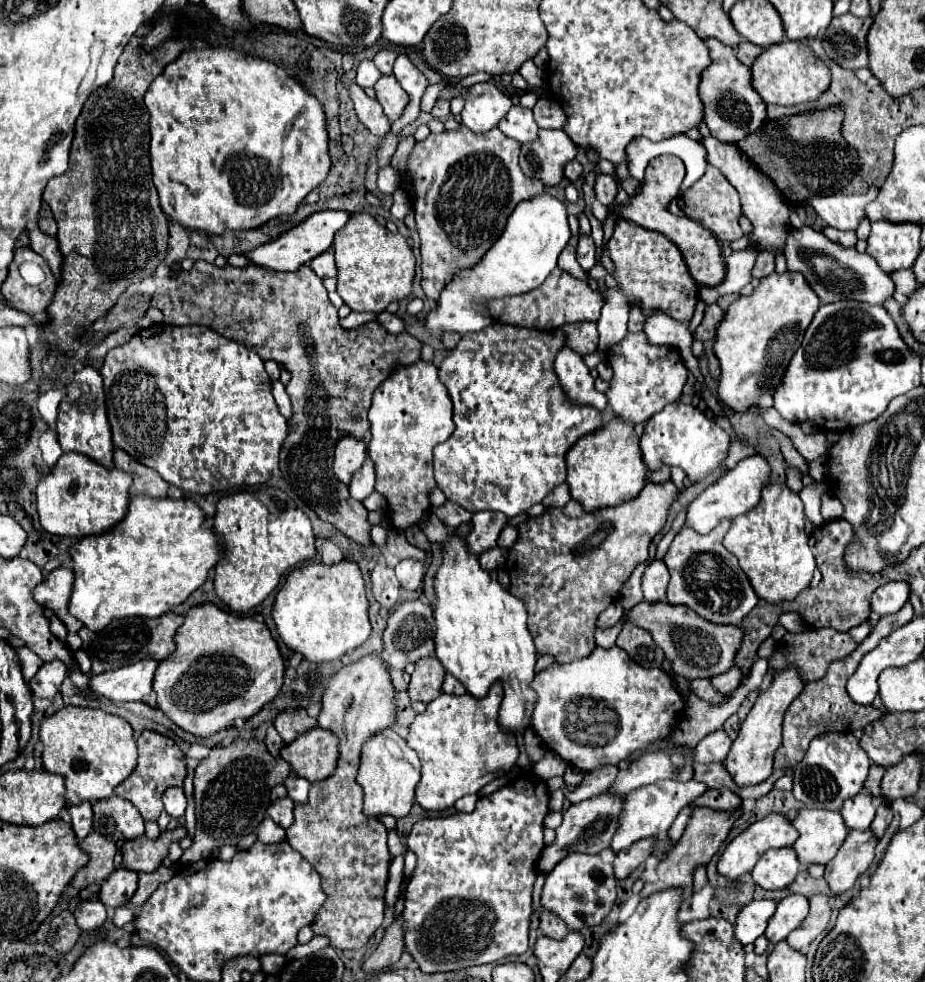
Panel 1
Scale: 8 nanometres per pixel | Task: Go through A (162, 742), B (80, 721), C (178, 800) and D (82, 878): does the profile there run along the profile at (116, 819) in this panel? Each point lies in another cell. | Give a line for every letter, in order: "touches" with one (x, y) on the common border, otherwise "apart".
A: touches (133, 804)
B: touches (103, 799)
C: apart
D: touches (104, 835)

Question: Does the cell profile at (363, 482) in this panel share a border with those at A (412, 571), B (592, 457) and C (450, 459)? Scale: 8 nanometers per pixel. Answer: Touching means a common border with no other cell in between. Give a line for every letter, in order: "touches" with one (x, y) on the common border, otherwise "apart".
A: apart
B: apart
C: apart

